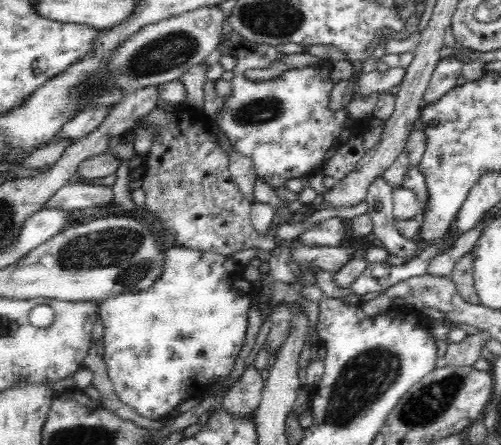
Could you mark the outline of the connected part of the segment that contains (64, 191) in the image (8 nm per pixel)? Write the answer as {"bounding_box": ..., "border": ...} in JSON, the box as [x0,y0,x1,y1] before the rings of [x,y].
{"bounding_box":[44,182,114,209],"border":[[[71,182],[64,184],[54,192],[44,203],[46,209],[86,209],[86,207],[110,207],[114,205],[112,186],[97,186],[96,184],[79,184]]]}

